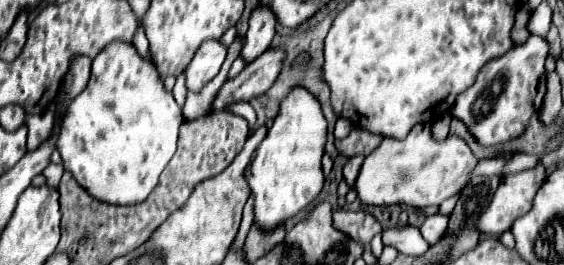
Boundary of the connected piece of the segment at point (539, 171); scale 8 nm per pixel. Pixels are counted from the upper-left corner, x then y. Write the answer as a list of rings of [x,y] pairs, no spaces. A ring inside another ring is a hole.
[[[542,164],[518,174],[504,176],[488,210],[476,222],[476,228],[482,234],[492,236],[500,236],[502,232],[506,232],[518,216],[530,210],[532,198],[536,190],[542,186],[544,178],[546,174]]]

